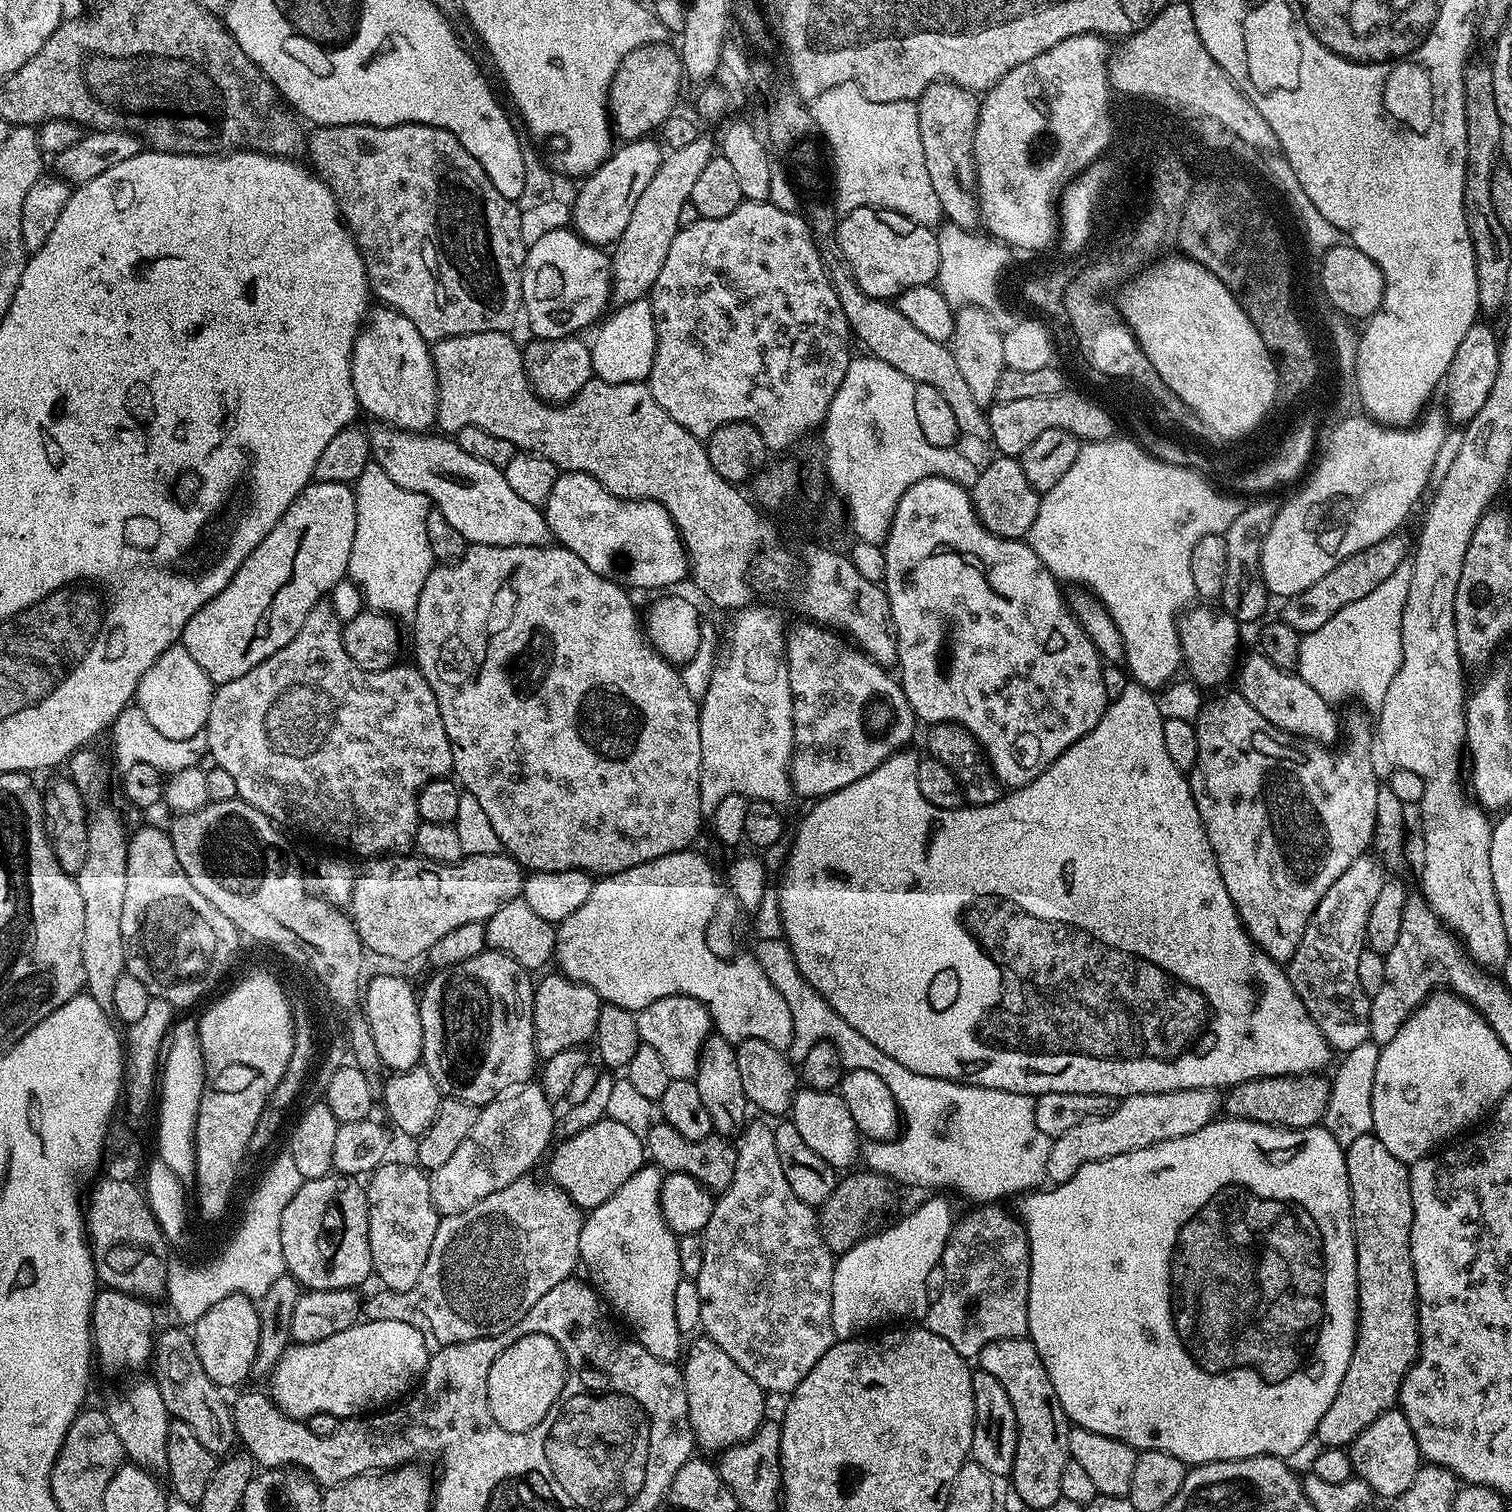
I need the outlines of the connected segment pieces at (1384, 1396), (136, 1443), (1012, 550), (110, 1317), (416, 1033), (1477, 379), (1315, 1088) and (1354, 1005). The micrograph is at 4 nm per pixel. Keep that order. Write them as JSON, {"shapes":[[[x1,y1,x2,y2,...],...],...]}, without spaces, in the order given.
{"shapes":[[[1375,1134,1354,1138,1354,1142,1350,1142,1344,1148,1344,1157,1346,1158,1346,1170,1350,1182,1350,1194,1352,1195,1352,1233,1356,1239,1358,1323,1356,1325,1356,1345,1354,1346,1354,1354,1350,1354,1350,1366,1346,1366,1346,1378,1342,1378,1342,1386,1338,1386,1338,1394,1334,1394,1334,1402,1330,1402,1330,1410,1326,1410,1326,1414,1322,1414,1322,1422,1318,1422,1316,1427,1315,1443,1318,1442,1317,1445,1326,1448,1344,1448,1351,1445,1352,1440,1358,1438,1358,1434,1362,1434,1362,1430,1366,1430,1366,1426,1370,1426,1370,1422,1374,1422,1374,1418,1378,1418,1384,1412,1391,1410,1400,1399,1400,1387,1406,1378,1406,1374,1420,1354,1420,1323,1416,1313,1416,1279,1414,1278,1414,1262,1410,1254,1410,1230,1412,1229,1414,1210,1410,1198,1409,1165,1403,1164,1398,1158,1394,1158,1394,1154,1390,1154,1390,1150,1386,1150,1386,1146,1382,1146,1382,1142]],[[155,1379,136,1380,129,1388,124,1388,106,1405,110,1426,122,1442,125,1457,140,1468,147,1468,153,1474,160,1474,167,1469,166,1438,170,1417,166,1405,162,1402,161,1390,158,1390]],[[931,476,922,482,914,482,898,502,894,518,889,528,888,540,882,545,885,556,885,578,882,587,890,602,892,626,896,634,896,658,898,661,898,679,904,688,906,698,912,707,917,721,925,725,961,724,974,738,980,741,983,755,990,765,996,779,1005,789,1015,790,1026,786,1038,774,1042,774,1074,742,1098,726,1102,714,1108,709,1109,699,1102,686,1104,664,1095,643,1087,636,1075,616,1070,611,1069,601,1060,593,1061,581,1044,565,1042,558,1024,540,1007,540,996,536,976,516,975,506,969,489,961,484,950,482,946,478]],[[97,1291,92,1307,92,1342,99,1367,101,1364,112,1372,128,1372,131,1368,149,1367,158,1335,152,1307,149,1301,125,1292]],[[376,976,369,984,367,981,363,989,362,1011,374,1034,374,1043,378,1045,378,1058,389,1073,405,1072,421,1063,424,1051,422,1050,422,1018,417,989,412,989,400,976]],[[1477,322,1466,330,1458,350,1454,350,1454,358,1448,367,1448,374,1442,381,1443,403,1446,405,1448,419,1453,425,1463,426,1482,410,1490,389,1494,386,1494,377,1498,375,1500,361,1500,342,1498,332,1488,324]],[[1324,1074,1267,1076,1261,1080,1247,1080,1241,1084,1232,1085,1223,1093,1222,1108,1234,1120,1257,1120,1263,1124,1279,1124,1282,1128,1314,1128,1324,1119,1326,1106,1330,1102,1331,1089,1329,1077]],[[1365,854,1355,859,1347,868,1346,873,1330,886,1330,890,1323,895,1315,908,1298,950,1286,966,1291,984,1303,1005,1306,1006,1307,1013,1314,1019,1315,1025,1322,1030,1323,1037,1326,1038,1328,1044,1342,1054,1361,1049,1360,1046,1364,1042,1366,1044,1370,1038,1371,997,1366,994,1359,981,1358,960,1366,948,1370,912,1386,879,1383,866,1375,858,1378,859,1375,855]]]}

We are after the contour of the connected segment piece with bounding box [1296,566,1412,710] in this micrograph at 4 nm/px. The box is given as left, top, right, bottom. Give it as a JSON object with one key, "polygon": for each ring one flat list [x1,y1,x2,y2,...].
{"polygon":[[1401,566,1386,582,1370,590,1366,598,1342,606,1330,622,1301,635,1296,663,1298,675,1310,682,1322,698,1337,702,1353,696,1366,707,1379,709,1402,662,1402,610,1406,606,1406,594,1410,594,1411,577,1411,567]]}

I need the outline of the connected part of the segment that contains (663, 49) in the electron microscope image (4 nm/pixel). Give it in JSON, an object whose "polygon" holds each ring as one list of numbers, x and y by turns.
{"polygon":[[668,42,643,44,622,58,608,88,608,111,615,135,621,141,639,140,652,134,655,128,663,129,664,123,677,111,680,80,685,79,685,74,679,51,670,45]]}

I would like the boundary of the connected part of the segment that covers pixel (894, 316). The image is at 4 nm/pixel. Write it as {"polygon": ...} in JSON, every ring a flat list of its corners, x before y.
{"polygon":[[843,262,828,264,828,277,832,280,834,290,838,294,838,300,842,302,842,314,846,314,846,322,851,335,856,336,865,344,867,351,876,356,882,362,894,366,894,370,902,370,906,378,910,378,915,385,925,384,934,386,939,390,946,403,950,406,954,418,958,421,960,439,958,447,960,453,977,466,988,464,997,455,996,443,990,434,990,422,985,405,979,404,966,377,958,370,958,362,954,362,954,354,948,344,934,342,922,334,922,330,910,323,907,318,896,309,895,303,886,300,876,300,873,296,867,296,858,286,850,266]]}

